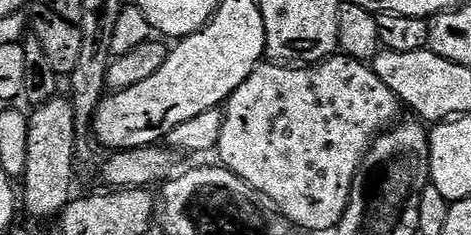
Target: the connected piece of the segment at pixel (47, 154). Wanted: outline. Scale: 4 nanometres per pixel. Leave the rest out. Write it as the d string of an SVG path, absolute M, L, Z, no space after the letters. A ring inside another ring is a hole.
M56 95L52 101L38 106L29 117L29 155L21 178L22 204L35 217L54 218L72 200L71 180L74 177L77 177L75 112L66 96Z

